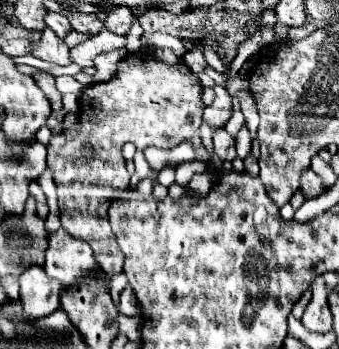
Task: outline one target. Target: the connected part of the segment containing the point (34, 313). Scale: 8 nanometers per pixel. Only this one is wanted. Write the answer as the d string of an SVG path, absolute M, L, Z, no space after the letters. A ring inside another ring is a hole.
M30 267L20 275L20 303L24 307L24 319L36 321L56 309L60 309L62 289L46 277L43 267Z

